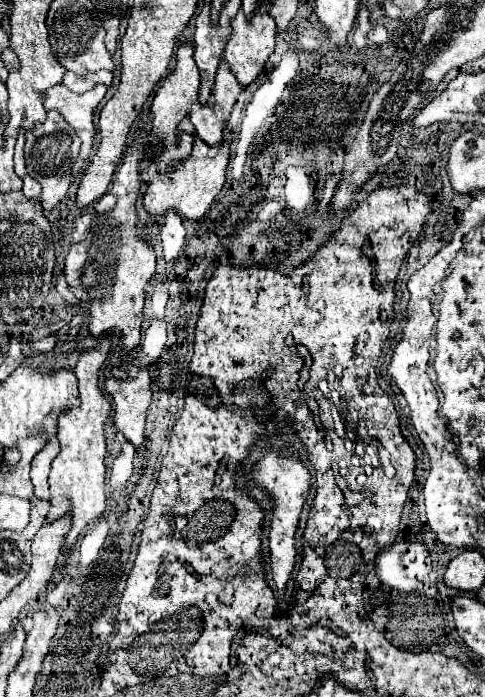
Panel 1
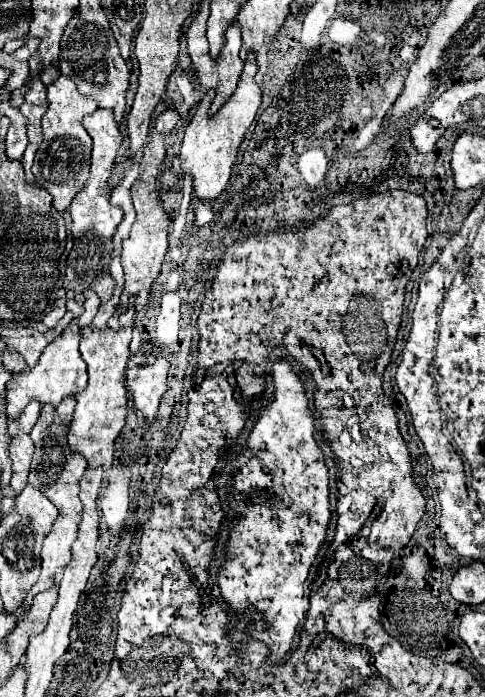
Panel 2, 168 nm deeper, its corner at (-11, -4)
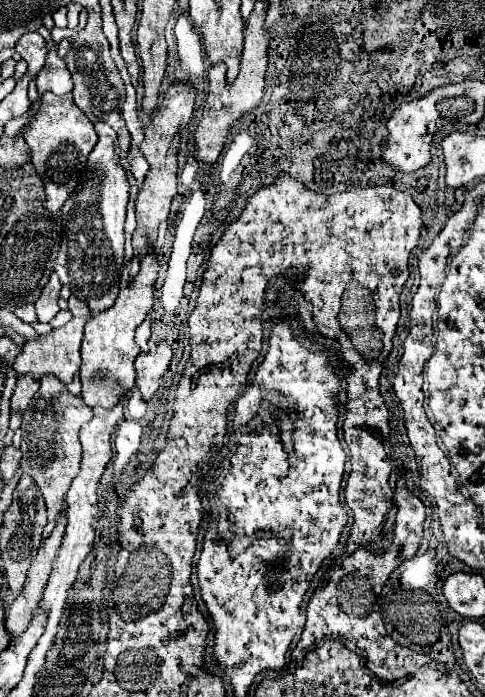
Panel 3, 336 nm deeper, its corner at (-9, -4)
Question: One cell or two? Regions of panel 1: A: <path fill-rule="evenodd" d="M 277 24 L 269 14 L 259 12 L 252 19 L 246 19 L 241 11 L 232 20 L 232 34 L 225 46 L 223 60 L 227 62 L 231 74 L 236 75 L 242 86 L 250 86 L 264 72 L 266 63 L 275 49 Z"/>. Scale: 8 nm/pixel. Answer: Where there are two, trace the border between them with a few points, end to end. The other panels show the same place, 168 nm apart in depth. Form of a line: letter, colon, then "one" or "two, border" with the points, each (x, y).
A: one

